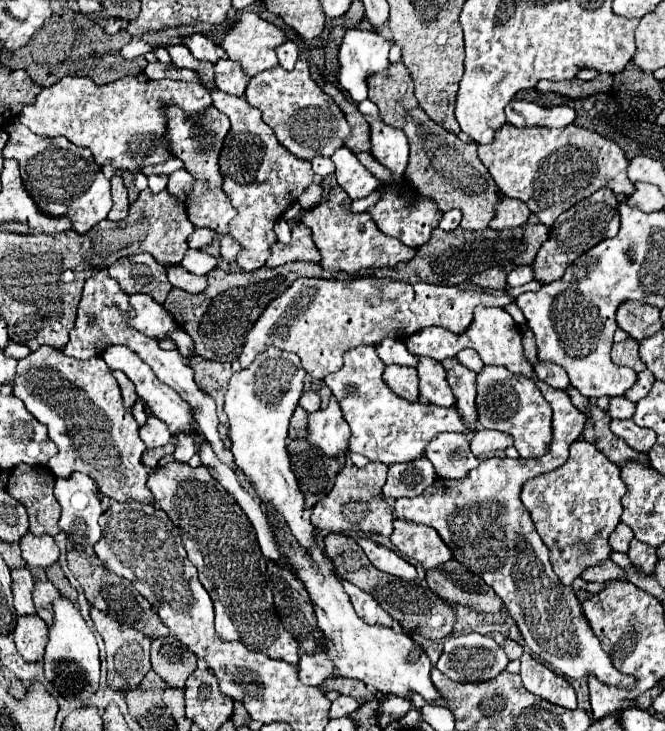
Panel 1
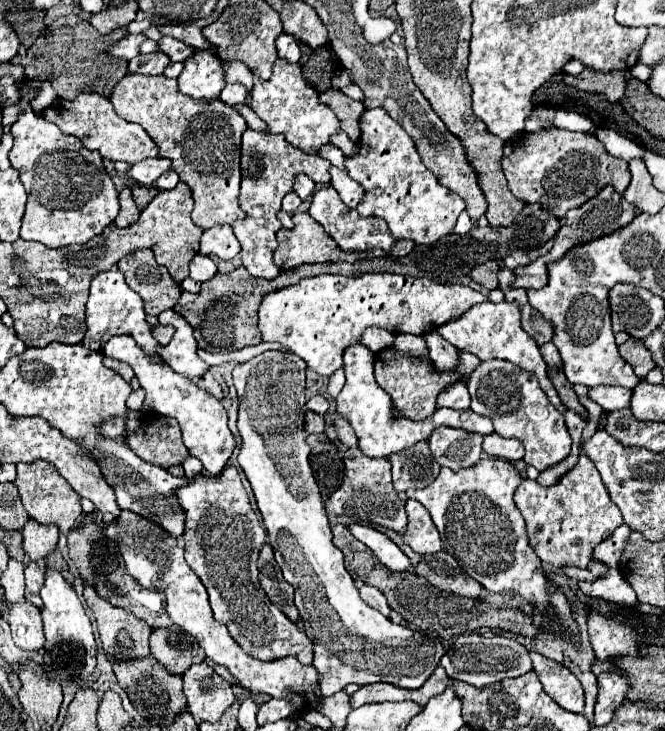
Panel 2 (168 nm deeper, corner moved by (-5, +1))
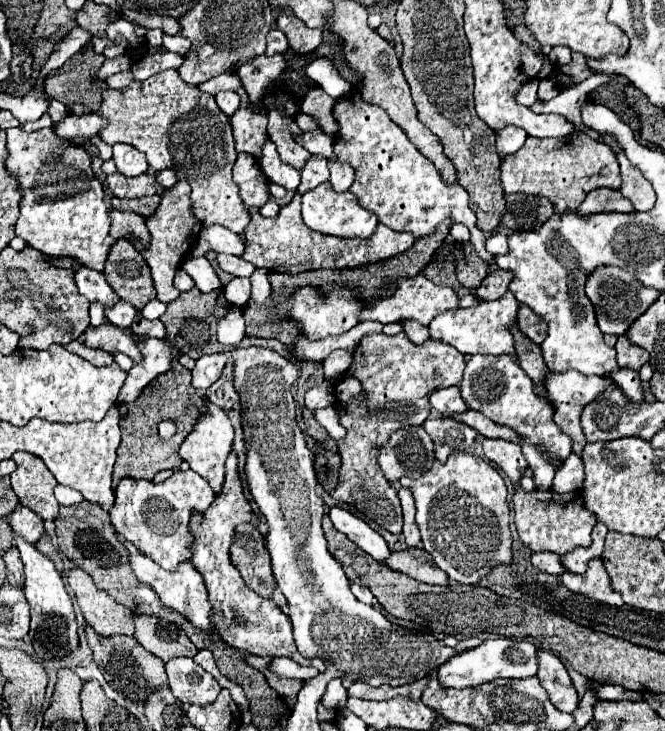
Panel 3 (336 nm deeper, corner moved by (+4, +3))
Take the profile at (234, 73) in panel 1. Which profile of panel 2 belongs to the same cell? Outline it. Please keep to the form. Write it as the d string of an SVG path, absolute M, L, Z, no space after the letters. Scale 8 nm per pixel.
M227 84L219 96L227 106L235 106L235 104L243 104L247 98L247 90L243 90L243 86L239 84Z

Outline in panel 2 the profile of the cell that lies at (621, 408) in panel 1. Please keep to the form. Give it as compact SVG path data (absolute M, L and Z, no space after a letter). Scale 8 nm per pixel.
M595 386L589 388L587 398L597 402L603 410L619 410L629 406L631 390L625 386Z

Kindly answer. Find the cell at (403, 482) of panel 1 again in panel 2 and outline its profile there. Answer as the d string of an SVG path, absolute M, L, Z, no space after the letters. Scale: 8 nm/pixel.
M421 440L399 454L389 456L393 464L393 488L405 492L409 488L425 488L439 476L439 464L429 450L429 442Z

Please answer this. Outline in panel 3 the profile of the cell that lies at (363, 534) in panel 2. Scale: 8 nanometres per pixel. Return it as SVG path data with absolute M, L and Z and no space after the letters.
M330 508L330 518L332 518L332 524L338 532L346 534L356 546L360 546L366 554L370 554L376 562L384 564L386 558L392 554L386 540L374 532L364 520L360 520L358 516L350 514L348 510L342 510L342 508Z

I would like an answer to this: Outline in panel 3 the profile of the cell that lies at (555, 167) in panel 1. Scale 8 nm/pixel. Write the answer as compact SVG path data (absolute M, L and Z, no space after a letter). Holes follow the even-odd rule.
M584 132L572 134L568 138L528 136L526 144L516 154L510 154L500 162L500 170L502 170L502 188L506 194L522 192L532 196L544 196L554 204L558 214L566 210L574 212L590 190L602 186L616 190L620 186L620 168L612 148L592 140ZM556 140L564 140L560 148L556 148Z

